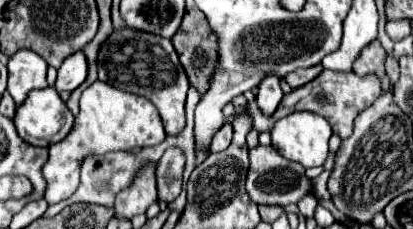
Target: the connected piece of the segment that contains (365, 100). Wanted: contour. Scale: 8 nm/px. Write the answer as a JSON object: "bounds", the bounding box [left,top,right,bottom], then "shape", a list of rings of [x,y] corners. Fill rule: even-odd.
{"bounds":[245,69,381,139],"shape":[[[325,69],[315,81],[311,81],[311,83],[299,87],[299,89],[293,89],[289,95],[285,95],[273,115],[263,115],[255,101],[249,103],[245,107],[245,111],[251,117],[253,129],[259,131],[259,133],[261,131],[269,131],[281,117],[285,117],[289,113],[311,111],[311,113],[323,115],[329,121],[333,133],[337,133],[341,139],[345,139],[345,137],[349,137],[353,133],[353,119],[363,109],[367,109],[379,95],[381,95],[381,85],[379,85],[377,77],[357,77],[355,73],[331,73],[331,71]]]}

